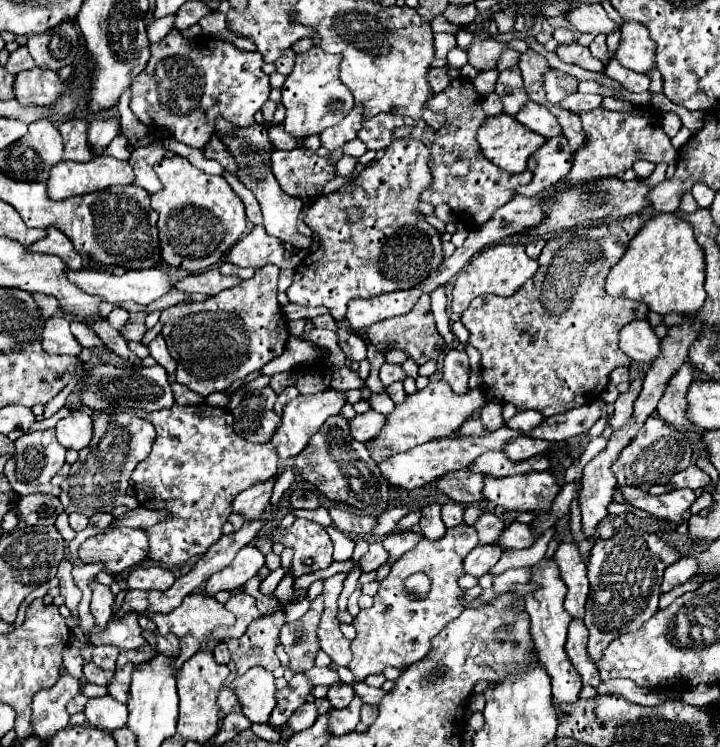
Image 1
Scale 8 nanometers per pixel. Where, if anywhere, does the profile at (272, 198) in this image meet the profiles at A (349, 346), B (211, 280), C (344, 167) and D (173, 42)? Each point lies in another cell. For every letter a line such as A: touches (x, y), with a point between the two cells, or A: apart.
A: apart
B: apart
C: apart
D: touches (230, 123)

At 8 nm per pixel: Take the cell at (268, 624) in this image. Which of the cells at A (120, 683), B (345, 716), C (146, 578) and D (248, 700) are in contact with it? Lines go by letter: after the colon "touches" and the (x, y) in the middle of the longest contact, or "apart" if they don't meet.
A: apart
B: apart
C: apart
D: touches (256, 666)

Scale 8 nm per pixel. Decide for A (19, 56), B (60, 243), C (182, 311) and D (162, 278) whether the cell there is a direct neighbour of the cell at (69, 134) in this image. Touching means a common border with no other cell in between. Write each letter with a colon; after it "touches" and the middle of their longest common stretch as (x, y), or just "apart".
A: apart
B: apart
C: apart
D: apart

